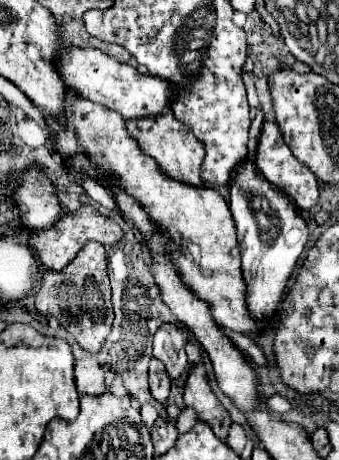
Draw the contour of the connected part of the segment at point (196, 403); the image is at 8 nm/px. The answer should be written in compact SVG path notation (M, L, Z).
M201 362L195 364L193 372L187 378L183 400L185 400L187 408L193 408L197 412L201 422L211 426L211 430L215 432L215 436L221 442L227 440L229 426L231 426L229 412L221 406L217 396L211 392L211 388L209 388L209 384L205 380L205 368L203 368Z

